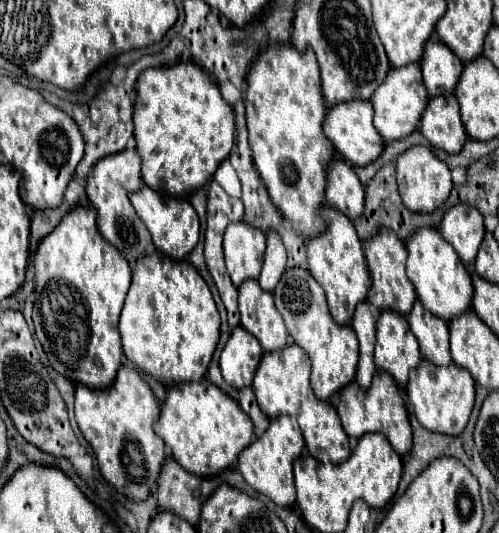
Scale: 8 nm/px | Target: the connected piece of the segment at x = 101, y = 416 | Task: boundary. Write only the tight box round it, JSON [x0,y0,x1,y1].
[76,366,166,502]

